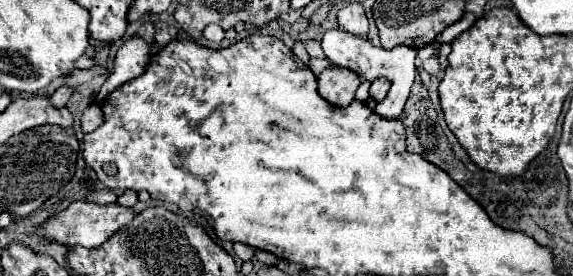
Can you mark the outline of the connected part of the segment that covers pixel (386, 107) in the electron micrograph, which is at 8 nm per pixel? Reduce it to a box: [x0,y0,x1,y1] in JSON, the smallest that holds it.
[321,30,417,118]

